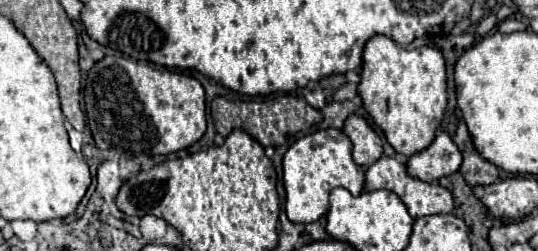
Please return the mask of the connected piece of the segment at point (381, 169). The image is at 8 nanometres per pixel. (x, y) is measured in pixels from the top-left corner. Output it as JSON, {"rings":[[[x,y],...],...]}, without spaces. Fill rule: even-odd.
{"rings":[[[381,156],[373,166],[369,166],[367,174],[365,174],[365,186],[367,186],[367,190],[385,188],[385,190],[395,192],[405,202],[405,206],[407,206],[407,210],[413,218],[429,216],[429,214],[449,214],[453,210],[453,196],[451,196],[449,190],[445,190],[439,184],[429,184],[429,182],[423,182],[423,180],[411,178],[407,174],[405,164],[401,164],[397,158]]]}

